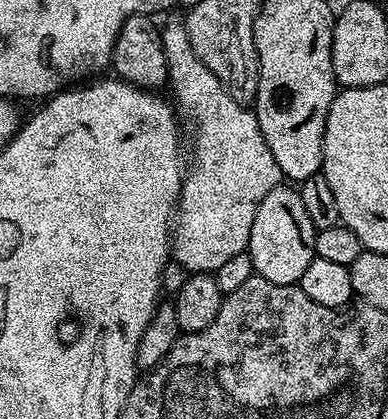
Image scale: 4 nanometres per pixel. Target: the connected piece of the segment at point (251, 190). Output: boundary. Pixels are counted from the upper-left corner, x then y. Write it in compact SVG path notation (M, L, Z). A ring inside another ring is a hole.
M186 22L163 23L161 27L165 61L167 62L167 83L175 94L174 106L181 116L182 122L191 126L191 171L186 172L182 189L179 193L179 206L172 228L172 258L190 274L212 274L230 258L247 251L249 237L252 233L253 219L261 201L273 188L284 182L284 175L277 165L277 157L265 145L265 137L261 133L261 125L257 121L254 110L250 106L237 102L227 92L223 82L215 76L193 53L193 45L189 41Z

